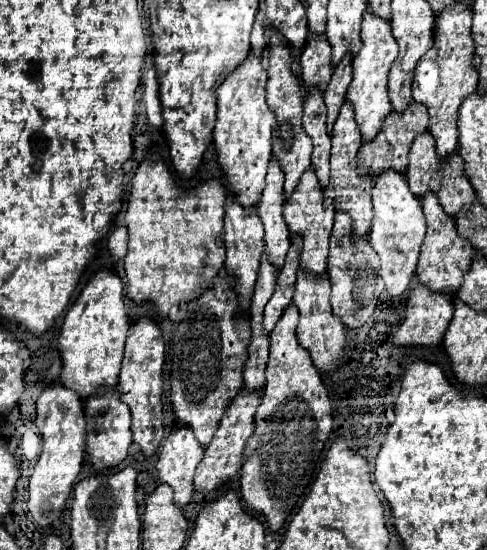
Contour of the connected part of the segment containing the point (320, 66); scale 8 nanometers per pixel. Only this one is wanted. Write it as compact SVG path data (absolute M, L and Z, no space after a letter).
M309 34L307 36L307 44L299 56L299 64L301 64L301 78L307 86L307 90L317 88L319 92L327 90L327 84L331 80L331 66L329 66L329 58L331 58L331 46L327 44L325 36L315 36Z

